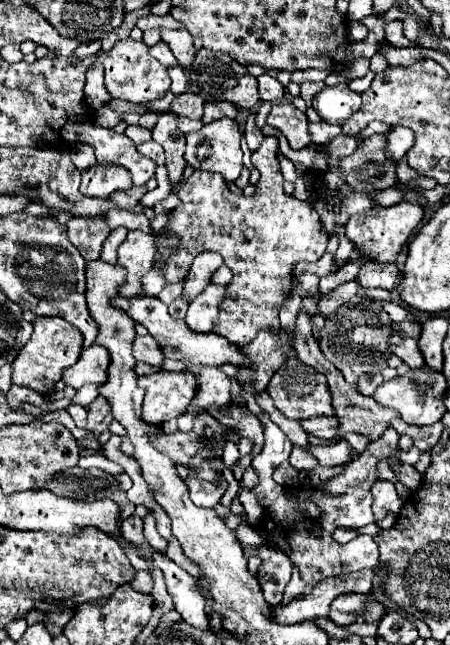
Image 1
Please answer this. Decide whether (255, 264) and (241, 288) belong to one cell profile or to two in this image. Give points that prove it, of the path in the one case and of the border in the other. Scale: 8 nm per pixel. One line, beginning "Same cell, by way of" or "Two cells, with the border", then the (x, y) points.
Same cell, by way of (240, 287)

